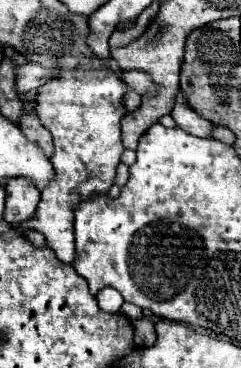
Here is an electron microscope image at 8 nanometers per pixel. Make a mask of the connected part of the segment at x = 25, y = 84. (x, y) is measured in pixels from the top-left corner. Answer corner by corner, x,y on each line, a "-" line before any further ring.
24,64
24,66
18,66
16,68
16,92
18,96
24,96
28,94
30,90
36,90
40,84
44,84
46,80
50,80
54,68
48,70
48,68
42,68
38,64

